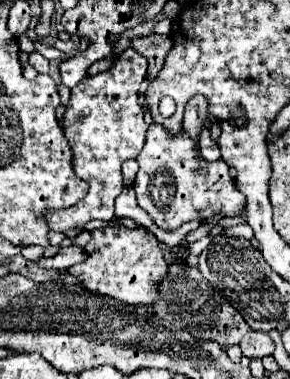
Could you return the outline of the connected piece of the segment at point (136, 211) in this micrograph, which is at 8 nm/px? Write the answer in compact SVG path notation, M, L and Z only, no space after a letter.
M124 187L124 191L116 197L116 217L128 217L128 219L136 221L138 225L146 227L152 233L160 231L158 227L154 227L152 219L136 205L136 197L134 197L134 189L132 187Z

